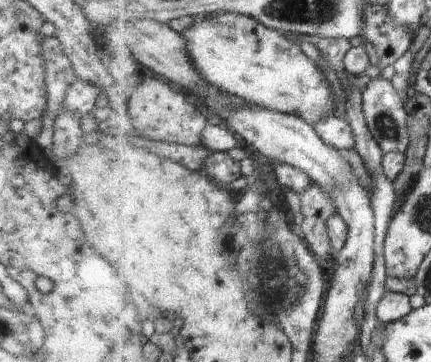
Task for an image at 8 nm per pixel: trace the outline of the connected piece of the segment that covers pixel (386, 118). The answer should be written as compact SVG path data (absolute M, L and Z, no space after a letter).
M382 77L371 79L363 90L363 109L368 126L385 154L406 153L412 144L412 133L408 124L410 112L408 112L407 100L401 92L398 92L396 85Z

